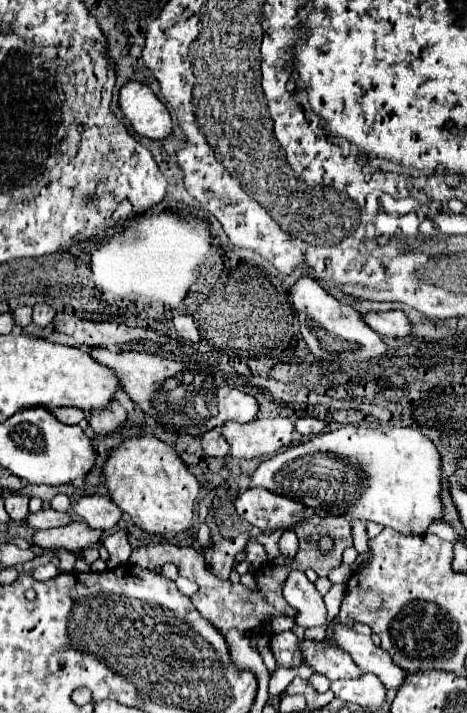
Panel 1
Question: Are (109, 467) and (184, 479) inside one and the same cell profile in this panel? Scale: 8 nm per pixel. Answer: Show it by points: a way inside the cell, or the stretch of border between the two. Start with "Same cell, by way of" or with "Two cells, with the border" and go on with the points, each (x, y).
Same cell, by way of (116, 461), (154, 482), (183, 480)

